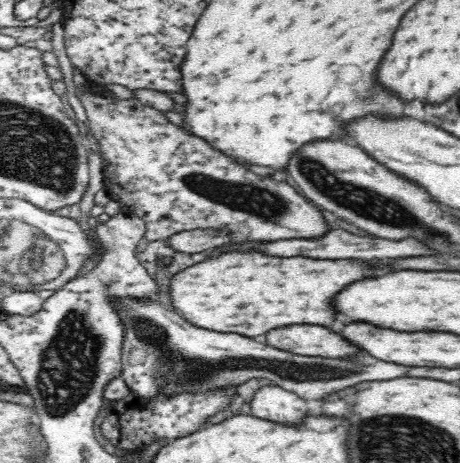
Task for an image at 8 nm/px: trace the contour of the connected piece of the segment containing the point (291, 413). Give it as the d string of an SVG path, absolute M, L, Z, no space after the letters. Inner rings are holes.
M264 386L254 392L250 400L252 416L280 422L280 424L298 424L304 414L308 414L306 402L282 386Z

